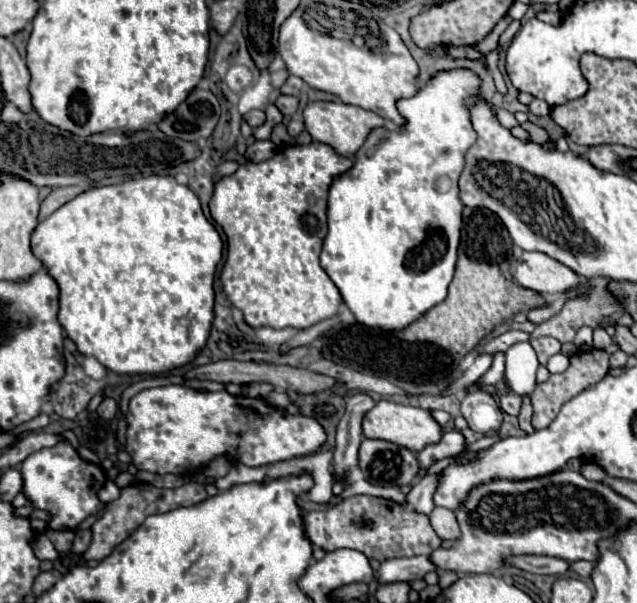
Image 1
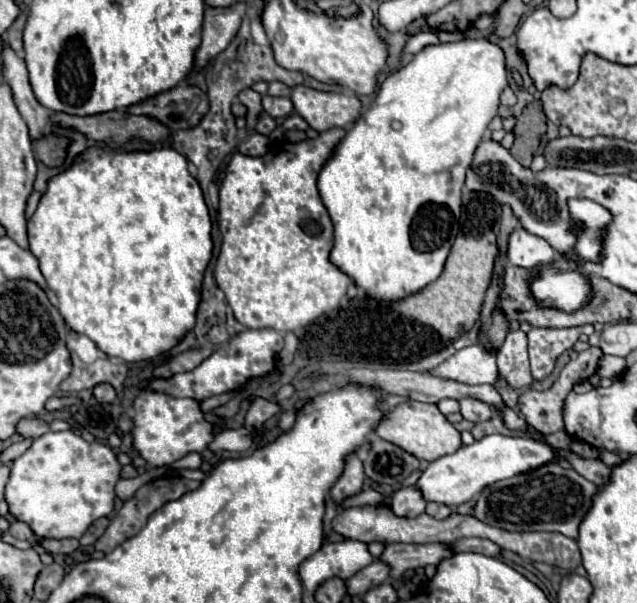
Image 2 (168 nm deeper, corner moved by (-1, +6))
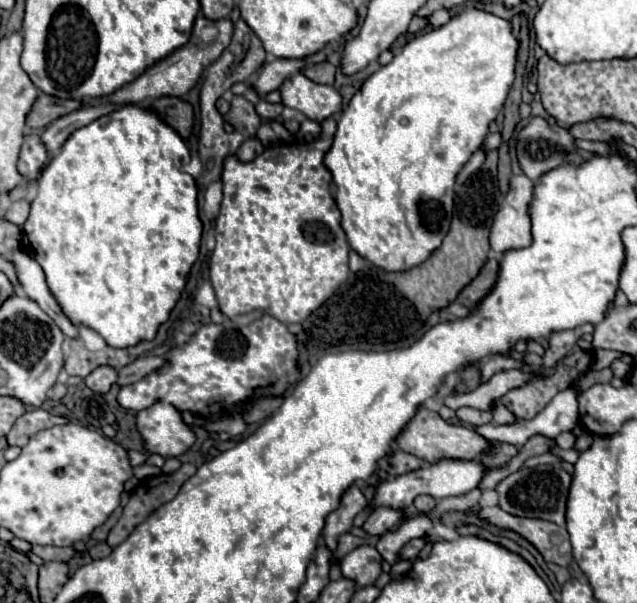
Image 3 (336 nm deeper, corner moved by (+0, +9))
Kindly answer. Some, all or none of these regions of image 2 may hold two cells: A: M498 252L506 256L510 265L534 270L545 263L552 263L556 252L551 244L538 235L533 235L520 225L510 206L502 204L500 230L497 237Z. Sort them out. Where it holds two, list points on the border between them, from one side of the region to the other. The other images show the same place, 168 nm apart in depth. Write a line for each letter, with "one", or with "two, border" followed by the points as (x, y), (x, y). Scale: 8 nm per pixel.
A: two, border (519, 223), (508, 234), (506, 255)

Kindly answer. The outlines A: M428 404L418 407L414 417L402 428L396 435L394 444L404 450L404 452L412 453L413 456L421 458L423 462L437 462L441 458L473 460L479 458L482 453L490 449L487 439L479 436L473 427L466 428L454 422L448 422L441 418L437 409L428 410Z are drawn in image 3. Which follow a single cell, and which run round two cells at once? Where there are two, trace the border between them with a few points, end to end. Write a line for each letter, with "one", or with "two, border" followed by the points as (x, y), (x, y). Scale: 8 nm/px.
A: one

